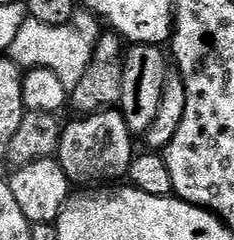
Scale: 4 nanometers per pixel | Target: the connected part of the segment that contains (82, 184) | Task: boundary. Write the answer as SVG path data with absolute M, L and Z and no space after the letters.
M121 110L98 111L95 115L74 117L70 124L67 122L63 126L56 158L71 184L79 188L94 189L99 185L114 185L129 176L136 154L134 139Z

